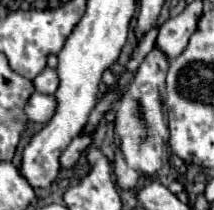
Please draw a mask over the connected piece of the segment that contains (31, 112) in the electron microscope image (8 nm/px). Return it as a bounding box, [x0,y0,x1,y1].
[25,92,57,124]

